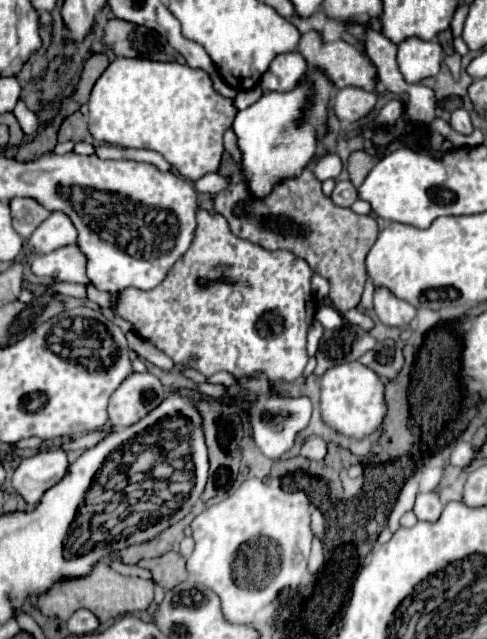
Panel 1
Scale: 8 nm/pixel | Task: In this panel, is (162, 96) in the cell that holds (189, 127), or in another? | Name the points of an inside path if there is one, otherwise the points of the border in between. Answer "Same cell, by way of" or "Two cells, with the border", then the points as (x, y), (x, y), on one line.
Same cell, by way of (170, 117)

